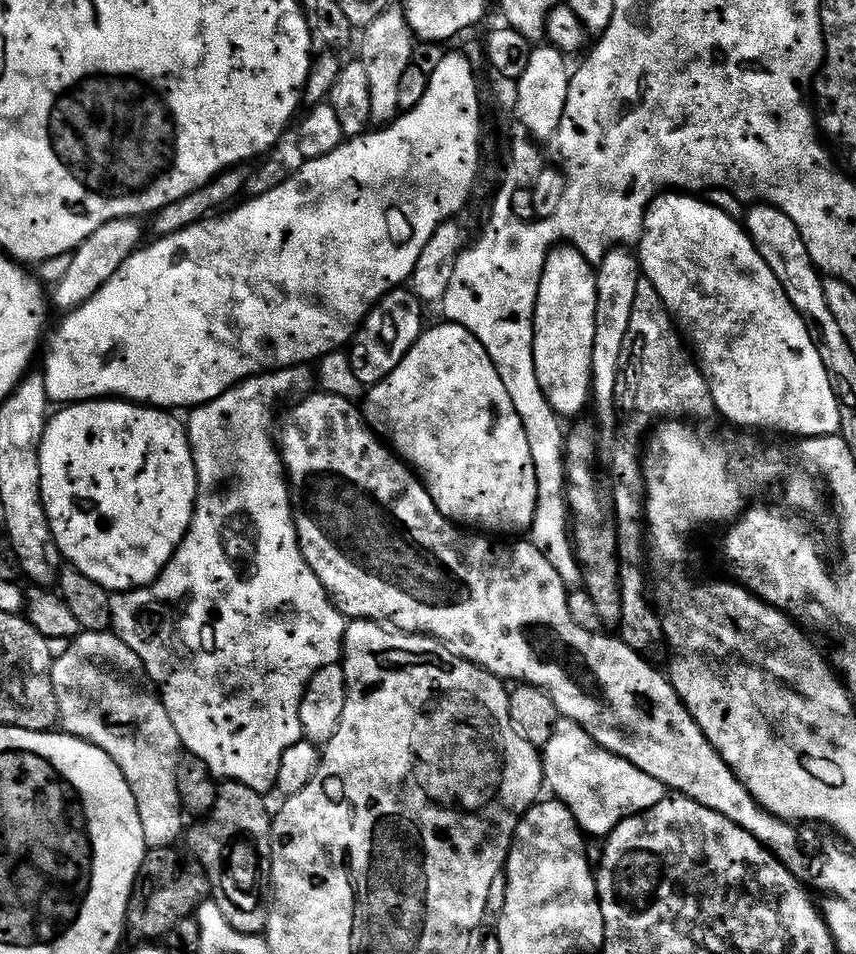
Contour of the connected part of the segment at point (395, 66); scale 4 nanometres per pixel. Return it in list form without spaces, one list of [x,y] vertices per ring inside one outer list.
[[[393,6],[387,8],[382,15],[374,18],[368,28],[363,29],[360,40],[359,59],[366,66],[366,75],[370,81],[370,114],[372,124],[376,126],[388,126],[397,116],[401,115],[402,109],[398,102],[398,93],[402,83],[402,74],[413,67],[412,44],[414,37],[410,26],[404,17],[403,7]]]

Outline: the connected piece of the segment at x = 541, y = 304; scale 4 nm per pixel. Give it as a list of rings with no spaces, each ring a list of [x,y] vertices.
[[[564,242],[549,252],[544,269],[542,270],[542,278],[538,286],[538,294],[536,295],[536,309],[534,310],[534,322],[532,323],[532,349],[534,350],[534,370],[538,378],[538,386],[542,386],[542,394],[546,394],[546,402],[550,402],[550,406],[561,418],[567,416],[576,416],[583,408],[587,409],[590,404],[592,394],[592,351],[594,350],[594,318],[596,317],[596,273],[593,265],[577,248],[572,247],[571,243]]]

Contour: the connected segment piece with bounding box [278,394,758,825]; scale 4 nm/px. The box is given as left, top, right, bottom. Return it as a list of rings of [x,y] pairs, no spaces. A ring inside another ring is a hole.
[[[308,394],[303,397],[301,404],[296,404],[292,412],[284,416],[284,421],[278,424],[278,447],[280,449],[280,458],[284,462],[284,471],[288,477],[288,487],[292,498],[292,520],[296,523],[296,533],[298,542],[302,550],[302,558],[318,574],[318,582],[327,590],[328,596],[332,600],[332,605],[345,616],[349,621],[354,620],[375,620],[385,626],[391,626],[393,629],[401,632],[419,632],[421,636],[432,636],[435,640],[445,644],[456,656],[462,657],[463,660],[469,660],[470,663],[476,664],[479,668],[486,669],[490,674],[499,676],[505,682],[515,682],[517,685],[529,684],[532,688],[542,688],[548,697],[554,702],[554,706],[565,720],[573,720],[598,746],[610,750],[616,756],[626,758],[642,774],[650,774],[650,778],[658,778],[658,782],[664,784],[669,793],[679,794],[730,818],[730,822],[735,824],[747,825],[748,819],[752,816],[752,811],[757,811],[758,805],[756,799],[748,793],[742,786],[740,779],[726,766],[726,762],[710,746],[706,734],[694,722],[694,718],[686,710],[682,698],[674,690],[672,681],[668,679],[663,671],[651,668],[649,661],[640,656],[626,642],[622,642],[619,635],[597,634],[590,630],[582,630],[582,626],[574,626],[570,618],[568,609],[569,589],[558,578],[558,570],[546,562],[546,554],[538,550],[527,539],[520,538],[515,542],[493,542],[487,535],[477,534],[472,530],[465,530],[445,518],[434,506],[434,498],[424,488],[419,476],[395,455],[391,448],[368,427],[361,409],[351,400],[342,397],[331,396],[327,394],[317,394],[312,396]]]

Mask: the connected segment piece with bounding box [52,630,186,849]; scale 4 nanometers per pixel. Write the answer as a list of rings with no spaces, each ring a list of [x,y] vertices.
[[[112,630],[81,631],[80,635],[65,648],[68,649],[61,656],[59,653],[52,662],[52,685],[60,711],[59,727],[69,736],[90,742],[98,746],[98,750],[114,758],[118,770],[122,770],[126,782],[130,782],[130,790],[134,790],[138,814],[142,818],[142,830],[146,834],[149,849],[175,845],[176,839],[182,836],[186,828],[186,823],[184,824],[186,813],[180,803],[176,781],[182,745],[178,738],[178,730],[174,730],[174,722],[170,722],[170,714],[166,714],[159,695],[151,687],[139,688],[138,685],[132,684],[142,676],[143,662]]]

